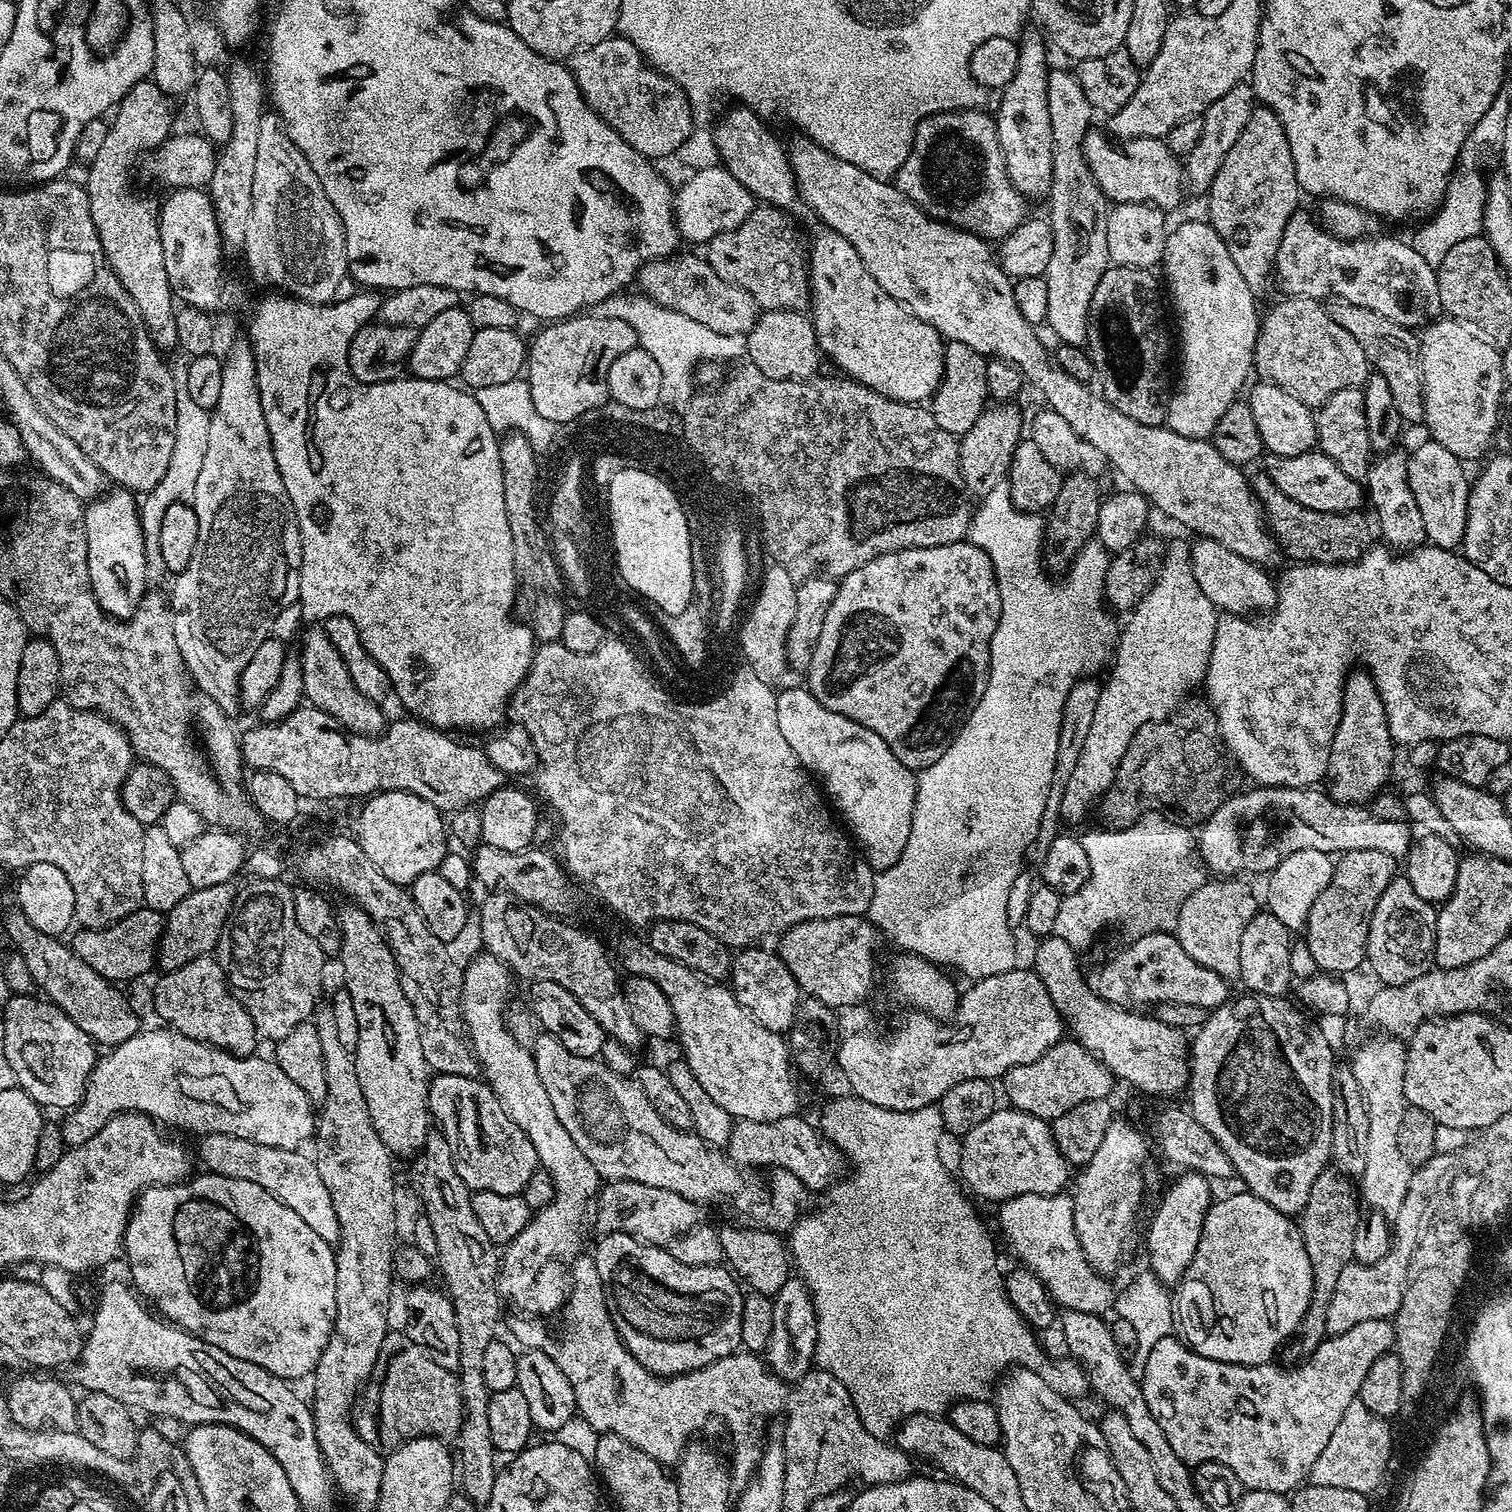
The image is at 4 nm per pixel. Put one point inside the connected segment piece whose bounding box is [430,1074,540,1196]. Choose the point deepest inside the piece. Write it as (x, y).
(492, 1153)

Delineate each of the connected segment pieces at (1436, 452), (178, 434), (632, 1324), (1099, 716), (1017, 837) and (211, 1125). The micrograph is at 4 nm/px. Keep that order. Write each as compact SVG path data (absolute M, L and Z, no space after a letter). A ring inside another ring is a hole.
M1431 438L1425 441L1425 444L1411 449L1410 454L1415 456L1416 460L1413 460L1410 455L1408 457L1409 486L1413 492L1414 501L1418 504L1418 509L1424 508L1422 520L1428 520L1425 534L1432 532L1436 540L1444 540L1444 536L1452 536L1452 528L1448 528L1448 520L1452 520L1452 516L1448 516L1448 512L1460 512L1456 520L1460 520L1460 524L1466 526L1470 476L1464 473L1465 465L1461 460L1454 454L1450 454L1444 446L1437 444ZM1424 492L1428 492L1428 496L1424 496Z
M182 358L177 364L171 365L172 377L176 383L176 425L174 426L174 454L170 454L170 466L166 466L166 474L162 474L162 482L147 493L141 509L141 523L149 537L160 535L162 518L170 506L191 501L195 487L198 486L198 474L202 471L202 462L206 458L206 442L210 442L209 409L198 406L194 398L190 398L190 390L186 390L186 370L188 360Z
M609 1232L599 1238L601 1239L600 1245L597 1246L596 1252L594 1251L594 1259L598 1266L598 1274L602 1278L608 1313L626 1346L626 1350L630 1350L630 1354L634 1354L634 1358L638 1358L638 1362L642 1362L644 1369L661 1378L681 1376L684 1372L693 1372L706 1367L707 1364L712 1364L715 1360L721 1360L724 1356L733 1355L741 1347L745 1293L740 1292L741 1285L727 1267L686 1266L686 1262L678 1262L678 1258L674 1258L667 1247L658 1244L646 1244L643 1240L638 1240L635 1236L625 1232Z
M1176 540L1167 545L1162 556L1162 563L1156 573L1156 581L1150 586L1148 593L1143 596L1127 617L1128 625L1124 633L1119 633L1115 643L1116 661L1112 664L1112 677L1100 689L1098 706L1094 710L1094 720L1090 732L1083 743L1082 754L1075 763L1070 782L1062 794L1060 819L1065 825L1076 824L1080 820L1080 804L1088 804L1104 795L1108 790L1112 775L1122 762L1134 734L1146 722L1165 720L1181 707L1188 687L1195 680L1205 679L1204 671L1208 668L1208 659L1213 659L1214 645L1218 640L1218 615L1212 600L1202 594L1202 580L1195 568L1192 567L1192 554L1189 545Z
M1004 482L994 485L989 492L983 495L981 500L984 501L981 502L980 508L978 504L973 513L967 539L987 552L992 568L996 571L996 581L1000 591L1000 621L991 638L991 670L988 672L986 690L983 691L982 698L979 699L975 707L968 713L968 719L965 720L963 728L952 737L952 745L945 750L942 758L938 758L938 762L934 762L928 768L919 769L916 776L916 801L910 826L910 838L898 860L876 876L874 898L870 898L870 906L866 913L867 919L871 920L883 935L885 932L890 939L897 940L904 947L901 949L907 953L917 954L932 961L933 964L947 966L949 969L957 968L958 971L965 972L970 978L969 981L972 982L985 980L994 974L1006 974L1017 967L1016 940L1012 937L1014 928L1007 924L1007 898L1014 878L1025 867L1028 848L1034 842L1034 838L1038 834L1038 826L1042 822L1042 810L1046 806L1046 794L1050 790L1051 774L1054 771L1055 756L1058 754L1059 732L1066 696L1077 681L1085 674L1091 673L1088 671L1091 670L1092 663L1103 654L1104 647L1108 643L1111 645L1114 640L1114 632L1112 636L1113 613L1106 610L1104 599L1104 579L1110 553L1105 550L1100 541L1095 538L1089 539L1084 547L1076 553L1067 569L1068 581L1065 584L1051 584L1048 581L1047 574L1049 575L1049 573L1046 571L1045 561L1042 559L1045 517L1040 514L1021 512L1019 508L1016 508L1008 493L1007 483ZM1004 716L1024 716L1024 720L1020 720L1020 728L1012 728L1012 732L1008 732L1008 728L1004 728Z
M140 1030L128 1041L105 1051L97 1059L80 1103L58 1124L68 1148L77 1148L90 1142L90 1138L94 1138L94 1134L106 1126L111 1116L127 1110L142 1112L160 1122L173 1120L176 1124L185 1124L193 1128L196 1134L221 1132L253 1140L262 1146L299 1149L307 1140L309 1143L313 1139L318 1116L312 1101L306 1098L306 1094L302 1094L301 1088L290 1082L290 1078L286 1078L284 1071L271 1059L263 1060L260 1054L235 1056L230 1051L212 1048L178 1031L164 1031L168 1032Z

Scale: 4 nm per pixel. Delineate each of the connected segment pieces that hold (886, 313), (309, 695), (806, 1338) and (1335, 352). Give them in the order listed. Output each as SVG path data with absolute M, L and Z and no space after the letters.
M825 226L818 227L816 233L812 236L812 244L807 245L806 255L808 257L808 290L811 296L810 300L810 319L812 325L816 327L816 340L820 343L820 351L825 357L832 356L832 360L841 368L845 377L851 378L857 384L864 384L867 388L878 393L880 396L886 396L890 400L898 400L901 404L920 404L935 396L936 389L939 388L941 380L944 379L944 370L946 367L946 340L945 337L932 324L928 324L924 320L920 320L915 312L909 310L899 300L893 298L878 284L874 278L874 274L870 272L862 262L862 258L858 258L858 250L854 250L854 246L850 246L850 242L846 242L846 238L842 238L842 234L838 234L833 228Z
M312 626L304 636L304 654L301 653L302 672L304 674L304 695L307 703L313 708L330 714L337 720L345 732L357 732L363 736L379 736L386 727L384 708L370 702L358 686L354 686L354 678L350 678L350 670L346 670L346 662L334 650L334 642L324 633L323 627Z
M789 1278L786 1286L782 1286L782 1290L778 1290L774 1298L770 1342L764 1347L762 1359L779 1380L799 1381L807 1376L813 1367L816 1354L816 1314L808 1310L811 1307L812 1296L808 1293L804 1281L799 1278Z
M1285 295L1268 313L1263 313L1260 322L1260 333L1256 335L1256 351L1254 368L1261 372L1265 381L1277 384L1286 394L1294 394L1298 402L1308 408L1319 410L1330 398L1330 394L1338 394L1343 388L1364 386L1370 379L1370 363L1362 346L1339 325L1334 322L1329 309L1319 300L1308 296Z

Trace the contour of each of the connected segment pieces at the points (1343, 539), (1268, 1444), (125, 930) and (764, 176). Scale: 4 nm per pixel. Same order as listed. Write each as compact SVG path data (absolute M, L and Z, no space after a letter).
M1271 482L1265 483L1262 507L1266 527L1277 545L1285 548L1292 558L1327 558L1336 562L1343 558L1351 562L1365 551L1368 540L1368 520L1360 510L1350 512L1319 512L1303 508L1286 494L1279 492Z
M1387 1319L1358 1322L1358 1326L1350 1326L1350 1330L1342 1334L1329 1335L1308 1360L1288 1366L1292 1368L1279 1368L1276 1362L1218 1362L1198 1354L1183 1339L1170 1335L1162 1338L1162 1342L1143 1357L1144 1376L1139 1377L1140 1389L1146 1398L1146 1406L1150 1406L1150 1414L1154 1414L1158 1426L1162 1426L1162 1434L1166 1434L1166 1442L1170 1442L1174 1454L1178 1454L1185 1464L1218 1462L1230 1466L1245 1489L1292 1494L1311 1477L1314 1462L1318 1462L1318 1454L1326 1450L1334 1426L1342 1422L1342 1414L1346 1414L1350 1402L1358 1399L1366 1370L1393 1348L1393 1325Z
M141 907L109 928L86 928L77 931L74 951L82 962L88 963L99 975L111 982L132 980L144 976L157 963L156 945L164 931L165 917L153 908Z
M743 106L733 108L736 109L714 128L719 163L734 174L734 178L738 178L738 182L742 182L742 186L746 186L757 201L773 208L792 210L796 200L798 202L798 189L786 148L780 145L779 138L756 113Z

